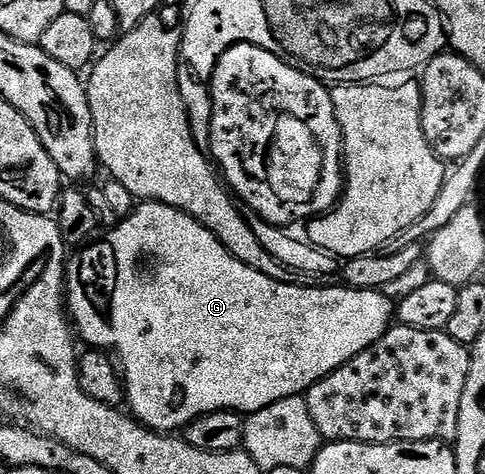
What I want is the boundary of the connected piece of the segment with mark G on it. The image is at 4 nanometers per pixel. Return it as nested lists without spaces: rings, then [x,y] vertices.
[[[158,201],[141,202],[127,217],[121,218],[113,229],[106,230],[104,235],[99,236],[93,243],[87,244],[84,252],[86,254],[83,255],[82,261],[78,257],[71,256],[66,266],[64,301],[68,306],[69,316],[78,317],[76,333],[81,340],[83,337],[87,341],[85,343],[87,346],[109,351],[116,358],[120,366],[120,376],[124,382],[124,401],[127,406],[130,404],[129,412],[135,421],[146,426],[147,429],[153,429],[156,433],[177,434],[205,413],[233,409],[236,413],[249,415],[280,399],[301,397],[316,382],[324,380],[329,373],[344,367],[344,363],[360,355],[360,351],[372,347],[372,343],[379,341],[392,327],[392,322],[396,317],[395,302],[393,300],[390,302],[386,298],[387,294],[377,289],[351,289],[349,287],[301,289],[298,285],[268,279],[268,275],[240,263],[240,259],[233,257],[219,243],[216,235],[212,235],[208,227],[192,219],[192,215],[176,207],[162,205]]]

